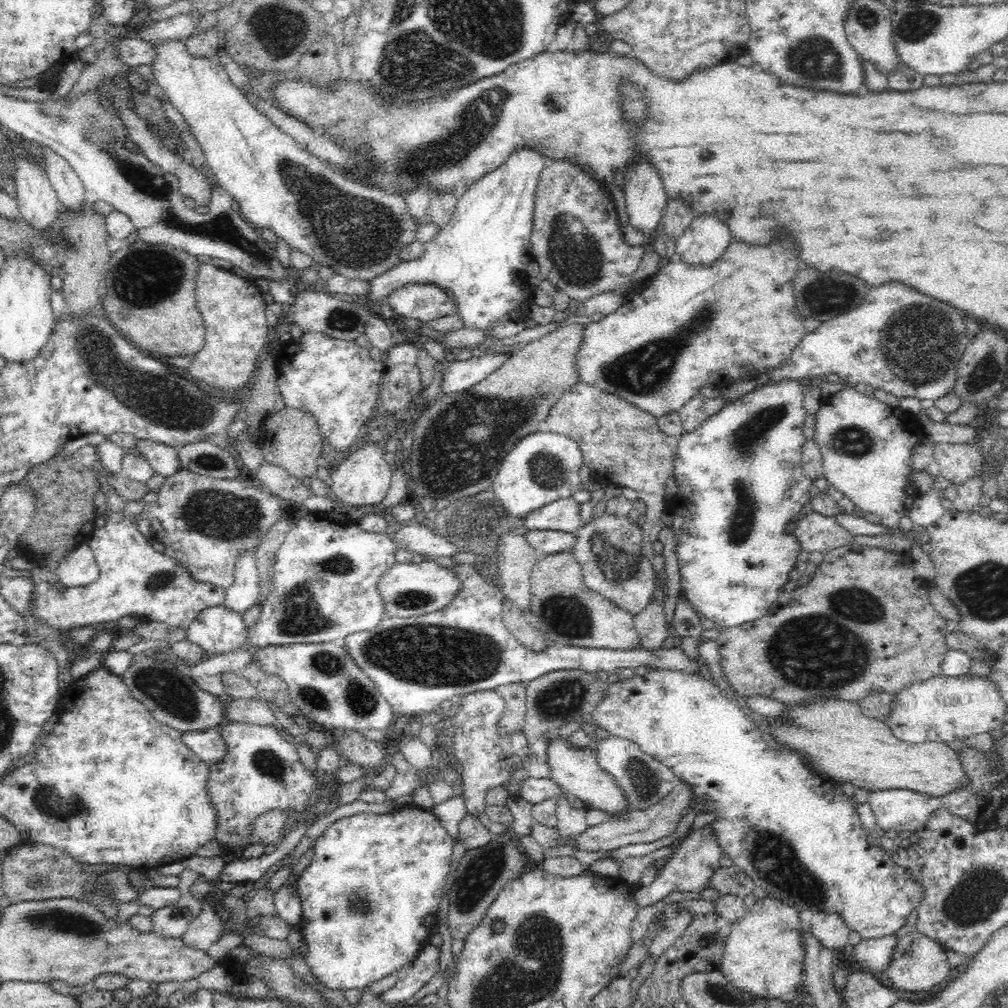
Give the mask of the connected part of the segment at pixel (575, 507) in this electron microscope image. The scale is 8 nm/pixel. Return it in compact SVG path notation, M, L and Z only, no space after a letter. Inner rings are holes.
M573 497L560 499L524 517L528 530L561 530L576 533L584 525L580 518L580 503Z

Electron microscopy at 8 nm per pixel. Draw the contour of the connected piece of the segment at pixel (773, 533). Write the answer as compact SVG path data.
M783 379L757 387L754 391L742 395L738 399L728 402L724 408L715 410L694 432L682 433L678 439L677 453L675 456L673 478L678 486L676 509L672 514L672 527L676 537L676 556L680 567L680 587L697 613L703 614L718 626L730 629L741 626L746 622L753 622L768 614L778 596L784 592L784 586L789 582L788 573L796 567L796 557L801 550L797 539L786 534L786 526L795 520L798 512L811 502L808 490L812 486L810 478L801 473L802 446L807 440L802 434L806 409L804 409L804 386L794 379Z

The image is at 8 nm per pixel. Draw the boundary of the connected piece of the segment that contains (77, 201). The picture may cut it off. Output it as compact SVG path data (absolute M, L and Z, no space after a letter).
M43 146L41 162L46 165L46 173L51 186L57 192L57 199L63 208L78 210L84 206L85 188L81 178L70 164L51 148Z

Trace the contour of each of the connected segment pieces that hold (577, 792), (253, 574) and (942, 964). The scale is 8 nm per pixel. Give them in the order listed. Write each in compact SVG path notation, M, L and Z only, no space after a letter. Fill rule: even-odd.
M554 739L547 741L546 756L550 765L551 778L565 794L568 794L569 799L578 798L586 802L588 809L603 810L608 812L610 817L624 814L632 809L614 777L600 768L594 749L589 747L574 749L566 741Z
M255 549L240 553L234 571L234 584L227 589L224 606L231 612L244 613L258 604L259 576Z
M918 931L908 932L899 938L894 949L892 960L884 970L884 980L895 989L908 990L908 992L920 992L930 990L951 976L953 969L946 959L946 948L936 939L930 938Z

